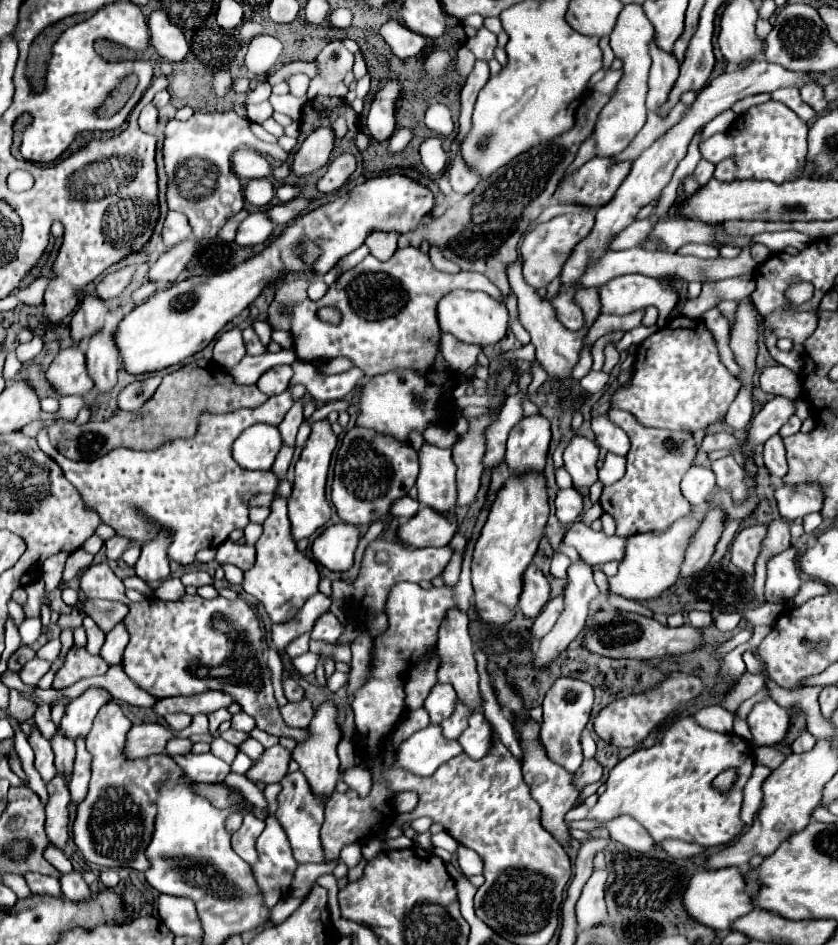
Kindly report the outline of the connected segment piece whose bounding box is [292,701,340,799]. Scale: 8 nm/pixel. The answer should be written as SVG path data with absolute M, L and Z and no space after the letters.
M328 701L324 705L320 705L320 709L316 711L310 727L308 727L316 737L310 739L310 741L304 741L302 745L298 745L292 753L292 759L300 765L300 771L304 773L304 777L308 779L308 785L314 793L322 795L324 799L328 799L332 793L334 793L334 787L336 787L336 781L340 779L340 773L338 773L338 755L336 755L336 745L340 741L340 733L338 733L338 727L336 727L336 707L334 707L334 701Z

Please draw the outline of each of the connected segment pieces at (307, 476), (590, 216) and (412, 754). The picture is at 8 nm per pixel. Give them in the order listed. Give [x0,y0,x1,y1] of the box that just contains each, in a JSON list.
[[288,419,336,541],[520,209,594,289],[392,725,464,777]]

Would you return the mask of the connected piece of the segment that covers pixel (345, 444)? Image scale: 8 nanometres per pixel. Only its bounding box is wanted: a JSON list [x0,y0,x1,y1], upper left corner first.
[332,427,418,525]

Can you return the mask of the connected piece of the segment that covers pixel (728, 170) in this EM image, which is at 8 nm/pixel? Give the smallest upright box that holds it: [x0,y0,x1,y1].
[714,161,734,181]

